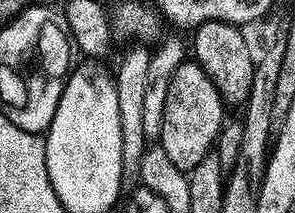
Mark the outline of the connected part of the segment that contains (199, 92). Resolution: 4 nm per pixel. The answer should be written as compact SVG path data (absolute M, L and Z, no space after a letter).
M184 61L172 74L167 90L167 99L163 106L162 131L159 146L167 153L168 160L175 167L186 173L195 169L203 157L214 150L217 135L221 132L221 124L226 122L226 108L219 93L207 77L207 73L195 61Z

